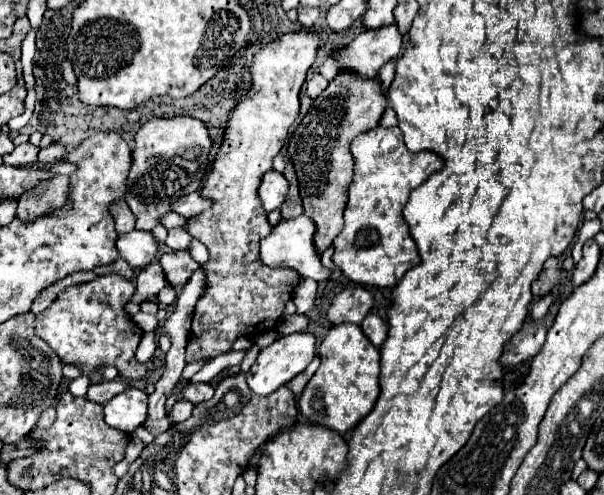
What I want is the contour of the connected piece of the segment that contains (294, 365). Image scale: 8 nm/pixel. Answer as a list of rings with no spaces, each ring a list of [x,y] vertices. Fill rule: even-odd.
[[[297,332],[297,334],[281,336],[271,346],[261,348],[255,364],[247,372],[249,388],[259,396],[267,396],[267,394],[275,392],[279,386],[285,386],[289,380],[293,380],[297,374],[301,374],[307,368],[307,364],[311,364],[311,360],[315,358],[315,354],[317,354],[315,340],[317,340],[315,334],[311,334],[311,332]]]

